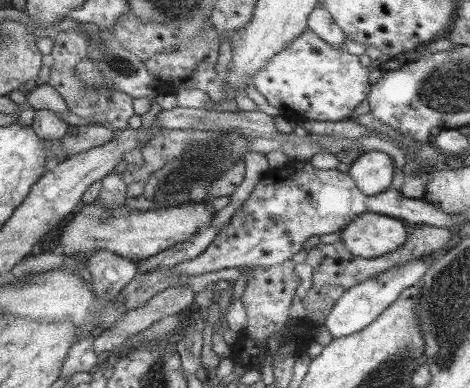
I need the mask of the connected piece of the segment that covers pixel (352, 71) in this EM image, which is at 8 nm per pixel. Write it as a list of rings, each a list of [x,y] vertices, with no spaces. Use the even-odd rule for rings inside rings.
[[[306,31],[274,55],[251,81],[269,104],[287,117],[305,123],[310,120],[343,121],[367,99],[372,86],[369,83],[371,70],[359,62],[359,56],[345,49],[333,49],[319,35]]]

